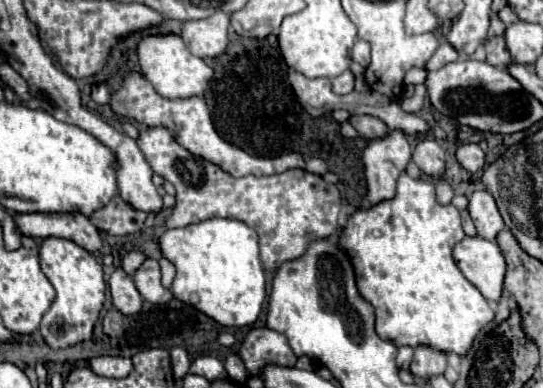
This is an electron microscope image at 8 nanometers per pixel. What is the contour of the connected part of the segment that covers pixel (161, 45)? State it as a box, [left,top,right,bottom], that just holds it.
[136,34,212,98]

